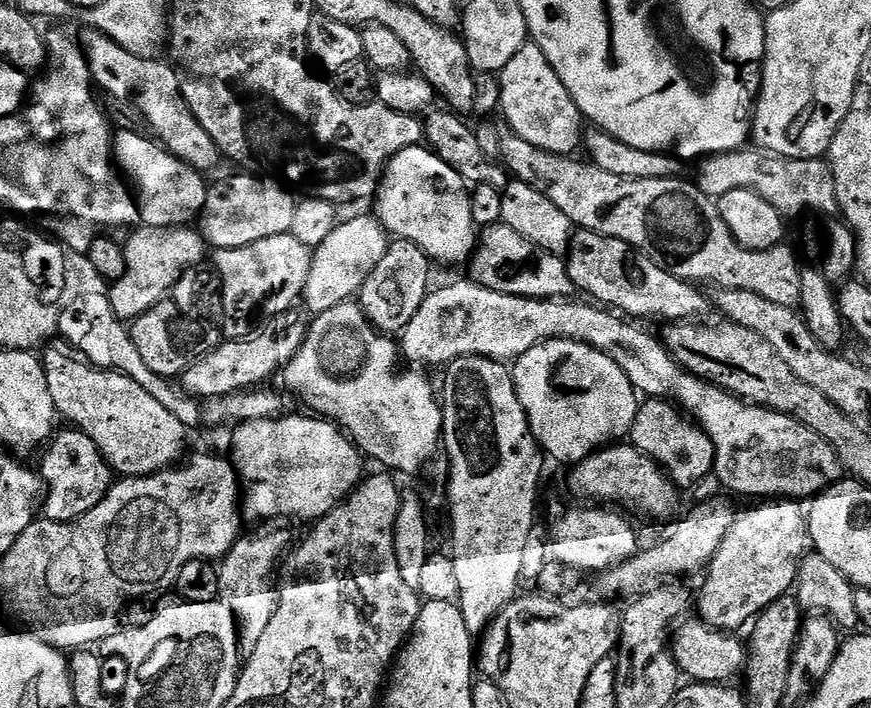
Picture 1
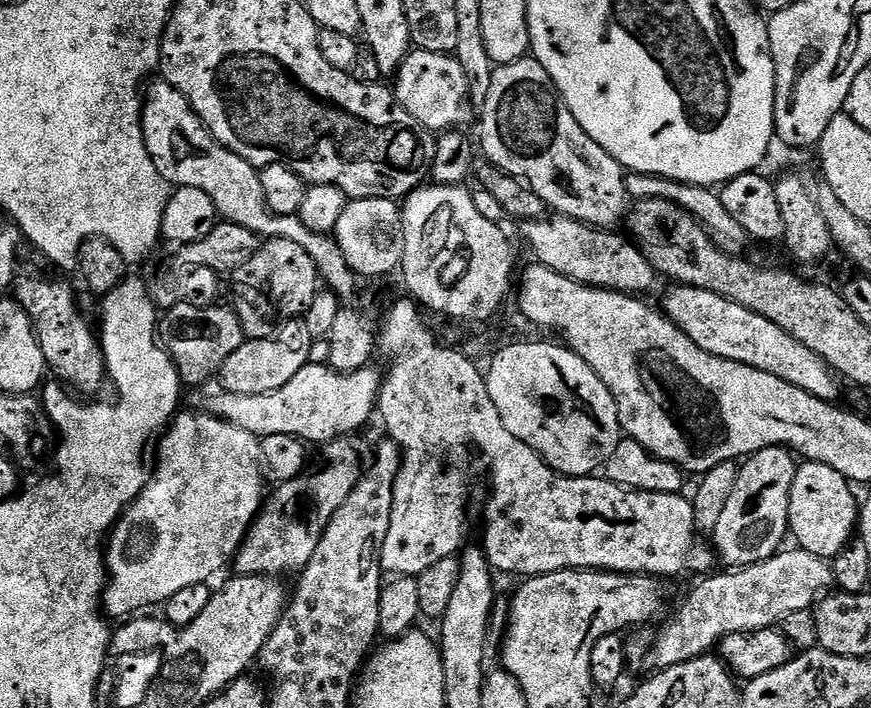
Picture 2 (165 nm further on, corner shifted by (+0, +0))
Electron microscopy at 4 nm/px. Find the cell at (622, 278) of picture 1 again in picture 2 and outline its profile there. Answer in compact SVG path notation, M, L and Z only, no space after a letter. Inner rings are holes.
M672 286L665 294L662 311L674 326L682 329L690 342L694 342L694 346L706 350L706 354L754 366L754 370L774 374L774 378L782 378L790 382L790 386L798 386L823 400L832 402L837 399L835 396L840 388L828 363L818 358L814 350L806 350L802 342L786 334L782 326L774 326L770 318L762 318L762 314L754 314L746 310L746 306L738 306L738 302L730 302L710 290L683 286Z

